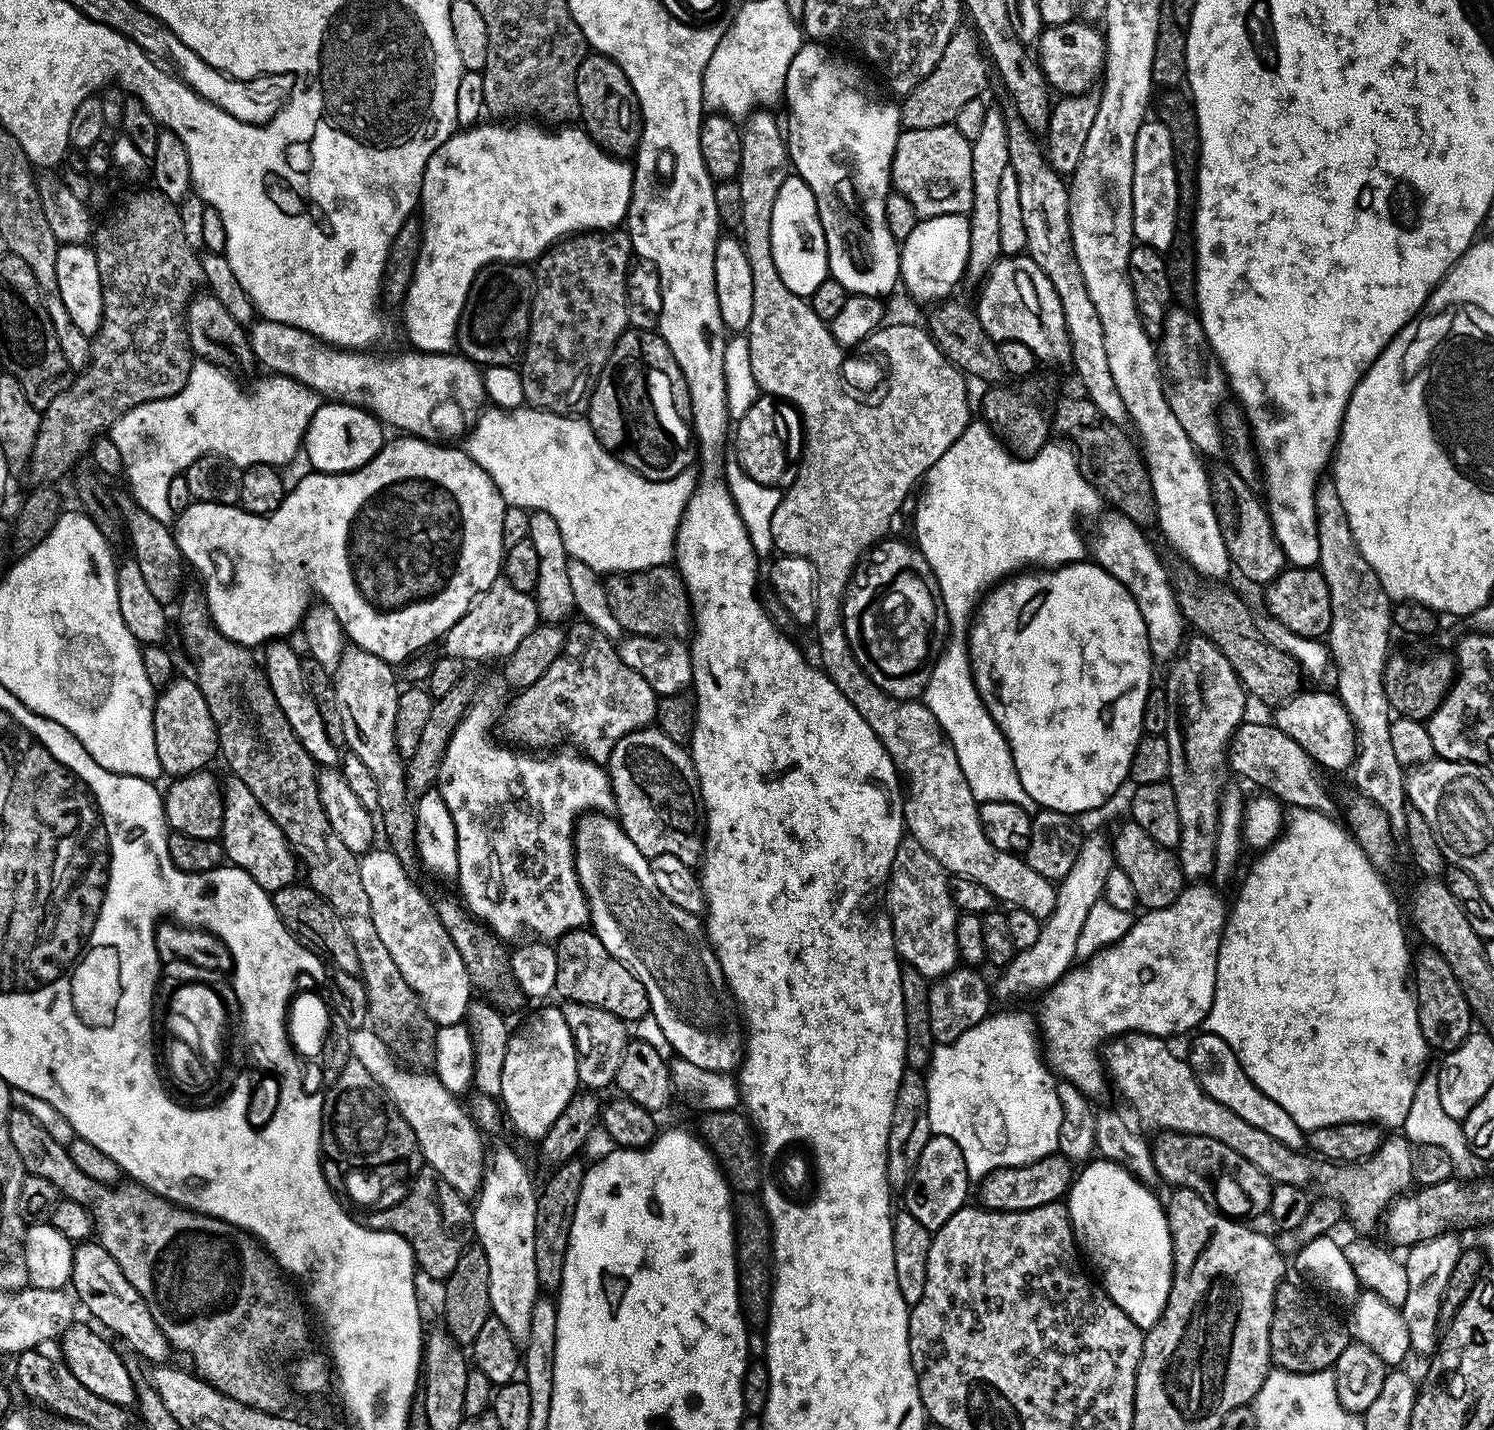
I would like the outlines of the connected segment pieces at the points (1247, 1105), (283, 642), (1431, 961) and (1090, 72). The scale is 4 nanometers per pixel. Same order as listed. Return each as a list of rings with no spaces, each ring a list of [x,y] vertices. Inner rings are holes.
[[[1207,1030],[1201,1031],[1200,1034],[1189,1046],[1188,1052],[1186,1051],[1186,1059],[1206,1095],[1214,1098],[1214,1102],[1222,1102],[1226,1110],[1234,1110],[1234,1114],[1238,1114],[1242,1122],[1250,1122],[1250,1126],[1256,1126],[1263,1133],[1270,1134],[1270,1138],[1282,1142],[1282,1146],[1303,1149],[1306,1144],[1304,1129],[1298,1126],[1298,1122],[1294,1122],[1294,1118],[1290,1118],[1290,1114],[1286,1114],[1286,1110],[1282,1110],[1282,1106],[1278,1106],[1278,1102],[1274,1102],[1274,1098],[1266,1098],[1266,1094],[1262,1094],[1262,1090],[1258,1090],[1258,1086],[1250,1082],[1234,1050],[1230,1050],[1230,1046],[1226,1046],[1226,1042],[1218,1038],[1218,1034]]]
[[[280,638],[271,644],[263,645],[264,660],[262,656],[262,667],[264,676],[268,679],[270,690],[286,718],[290,722],[290,730],[302,742],[306,754],[315,760],[320,766],[336,766],[342,759],[341,749],[334,742],[330,742],[330,734],[326,734],[326,726],[322,723],[322,714],[318,710],[318,699],[312,695],[306,682],[306,674],[300,665],[302,656],[288,645],[287,639]]]
[[[1424,946],[1420,957],[1414,960],[1414,995],[1418,1022],[1422,1026],[1422,1034],[1426,1038],[1429,1049],[1443,1054],[1458,1050],[1462,1042],[1474,1031],[1474,1013],[1468,1004],[1464,985],[1455,976],[1450,962],[1441,952],[1431,946]]]
[[[1092,22],[1053,24],[1041,32],[1034,52],[1038,57],[1044,78],[1057,93],[1065,96],[1083,96],[1092,83],[1101,79],[1104,71],[1106,45],[1103,31]]]

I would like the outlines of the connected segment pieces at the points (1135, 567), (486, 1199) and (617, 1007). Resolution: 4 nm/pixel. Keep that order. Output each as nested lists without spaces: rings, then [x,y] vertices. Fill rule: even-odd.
[[[1115,510],[1105,511],[1099,517],[1100,525],[1096,528],[1096,537],[1091,537],[1090,552],[1095,563],[1106,569],[1138,602],[1138,610],[1142,610],[1142,622],[1146,622],[1146,634],[1150,642],[1150,650],[1157,661],[1171,662],[1180,655],[1186,643],[1186,621],[1180,613],[1178,593],[1174,587],[1173,577],[1168,576],[1168,568],[1160,561],[1158,553],[1152,549],[1150,541],[1137,521],[1122,515]]]
[[[508,1148],[491,1149],[480,1190],[474,1197],[472,1227],[490,1266],[491,1315],[500,1319],[517,1342],[527,1340],[530,1334],[530,1314],[541,1291],[534,1266],[537,1195],[537,1185],[532,1185],[527,1166]]]
[[[587,927],[578,928],[575,932],[568,932],[565,936],[561,936],[559,940],[555,941],[554,947],[557,956],[555,991],[564,995],[565,1001],[573,1004],[598,1006],[625,1022],[635,1022],[649,1013],[646,986],[642,986],[642,982],[638,982],[638,978],[632,971],[618,958],[614,958],[610,954],[610,950],[606,950],[606,946],[602,946],[602,942],[596,937],[595,932]]]

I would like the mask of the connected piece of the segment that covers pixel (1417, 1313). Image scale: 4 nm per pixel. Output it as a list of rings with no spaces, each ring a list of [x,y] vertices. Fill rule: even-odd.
[[[1451,1231],[1443,1232],[1441,1236],[1430,1238],[1421,1244],[1414,1244],[1407,1249],[1403,1257],[1406,1266],[1406,1279],[1410,1285],[1406,1293],[1406,1302],[1403,1306],[1406,1330],[1410,1334],[1410,1346],[1415,1355],[1431,1357],[1438,1347],[1438,1341],[1442,1335],[1439,1328],[1438,1312],[1442,1306],[1443,1296],[1446,1294],[1446,1286],[1450,1274],[1454,1272],[1455,1263],[1462,1251],[1459,1235]]]

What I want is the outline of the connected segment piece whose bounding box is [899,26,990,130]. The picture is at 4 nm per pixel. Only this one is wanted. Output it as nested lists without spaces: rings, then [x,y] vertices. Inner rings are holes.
[[[961,26],[954,30],[950,42],[946,42],[946,50],[942,50],[942,58],[938,58],[938,66],[930,70],[930,74],[908,96],[903,97],[899,105],[900,122],[905,129],[930,130],[943,124],[952,124],[958,110],[970,98],[981,95],[988,84],[990,61],[982,47],[982,41],[972,26]]]

